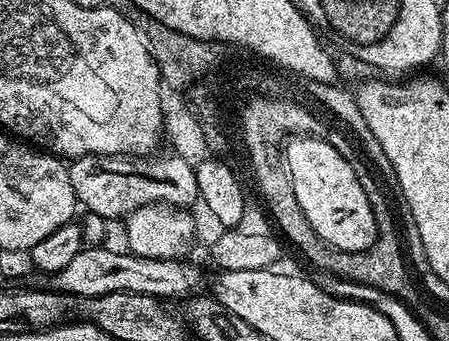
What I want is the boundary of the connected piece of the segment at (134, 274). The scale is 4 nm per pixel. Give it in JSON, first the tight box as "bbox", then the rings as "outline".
{"bbox":[25,246,203,299],"outline":[[[84,246],[79,254],[67,263],[63,271],[53,274],[30,272],[25,279],[26,286],[31,289],[48,289],[50,292],[67,293],[75,297],[98,297],[113,293],[135,293],[151,294],[162,299],[169,297],[178,297],[178,299],[196,294],[203,281],[203,275],[200,269],[181,259],[173,258],[171,260],[155,260],[150,257],[135,256],[128,251],[115,251],[105,247]]]}

